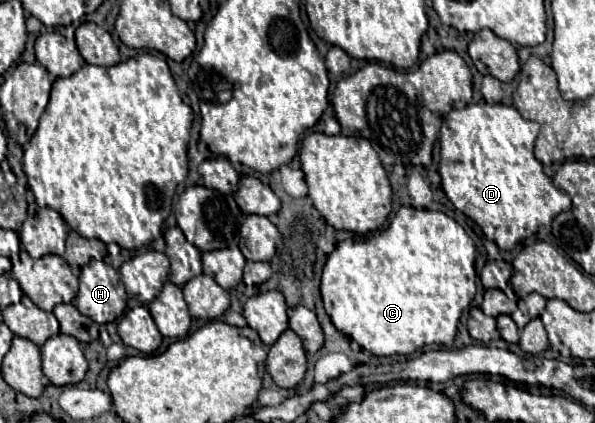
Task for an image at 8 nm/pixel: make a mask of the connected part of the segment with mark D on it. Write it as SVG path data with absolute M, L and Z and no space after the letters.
M474 103L462 109L452 109L444 117L440 127L439 142L442 151L438 172L442 177L444 193L458 211L476 221L484 235L506 251L536 234L540 225L550 223L558 213L572 209L568 195L552 185L552 179L542 171L542 163L532 153L538 129L540 125L536 121L522 119L522 115L514 107L502 103Z

